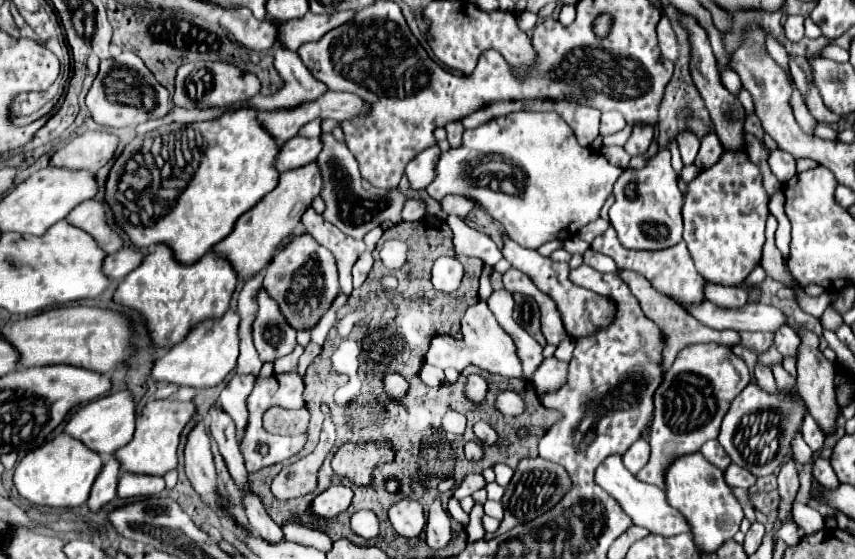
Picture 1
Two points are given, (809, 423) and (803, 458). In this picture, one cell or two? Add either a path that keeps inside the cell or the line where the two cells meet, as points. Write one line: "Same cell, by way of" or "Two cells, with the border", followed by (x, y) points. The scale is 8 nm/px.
Two cells, with the border (800, 429), (802, 435), (804, 436), (804, 441), (808, 444), (808, 447), (810, 447), (810, 449), (812, 449), (812, 451), (814, 452)

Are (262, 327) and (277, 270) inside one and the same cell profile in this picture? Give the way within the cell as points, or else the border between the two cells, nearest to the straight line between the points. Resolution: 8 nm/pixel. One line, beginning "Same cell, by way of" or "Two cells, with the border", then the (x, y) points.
Two cells, with the border (262, 285), (267, 289), (267, 294), (270, 294), (271, 298), (278, 302), (283, 318), (286, 318), (286, 321), (297, 331)

